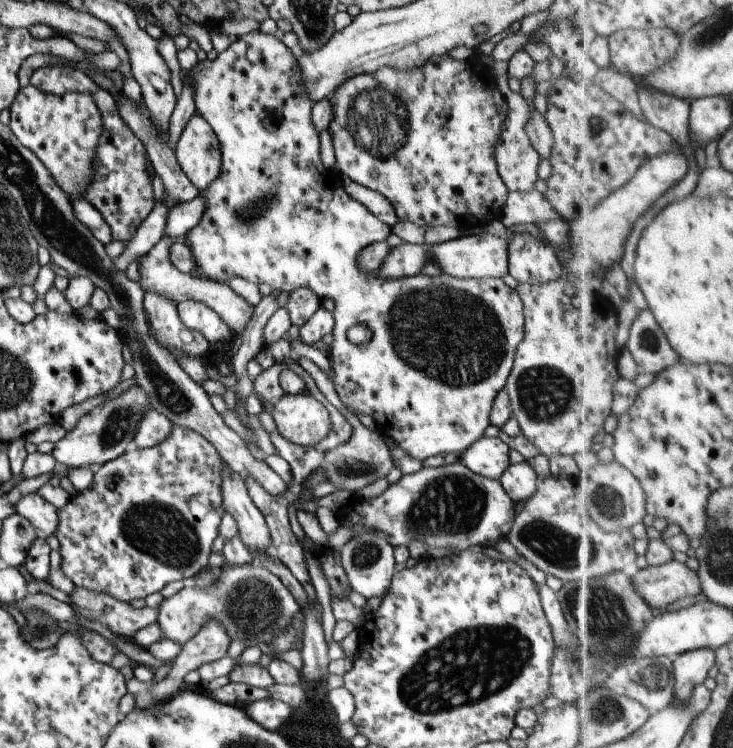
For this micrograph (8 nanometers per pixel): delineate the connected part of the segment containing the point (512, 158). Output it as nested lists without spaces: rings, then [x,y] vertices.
[[[506,72],[498,74],[495,78],[498,88],[503,92],[508,105],[508,116],[506,116],[504,126],[502,126],[500,142],[492,150],[494,158],[496,158],[498,174],[510,191],[533,191],[538,180],[538,166],[541,158],[534,146],[532,146],[528,134],[526,134],[526,124],[528,124],[530,114],[532,114],[532,104],[521,93],[512,92],[508,88],[509,76]]]

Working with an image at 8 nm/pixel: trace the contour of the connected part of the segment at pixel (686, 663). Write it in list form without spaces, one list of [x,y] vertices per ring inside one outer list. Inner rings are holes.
[[[697,649],[674,658],[677,677],[676,700],[690,700],[697,685],[704,685],[710,676],[710,670],[716,666],[715,649]]]

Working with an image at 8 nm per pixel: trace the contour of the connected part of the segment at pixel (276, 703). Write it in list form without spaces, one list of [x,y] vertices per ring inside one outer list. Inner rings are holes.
[[[276,699],[257,700],[247,704],[244,709],[251,720],[272,732],[276,732],[282,726],[282,722],[294,712],[289,704]]]

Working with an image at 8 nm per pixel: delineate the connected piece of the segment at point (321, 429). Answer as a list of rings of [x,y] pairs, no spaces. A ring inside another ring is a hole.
[[[284,394],[270,412],[281,436],[302,446],[314,446],[330,432],[332,421],[324,404],[312,395]]]

